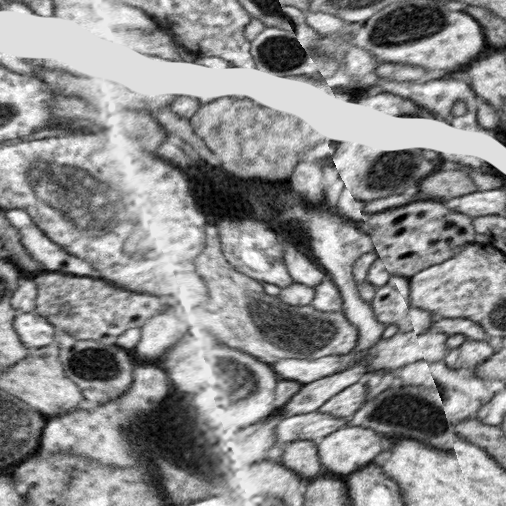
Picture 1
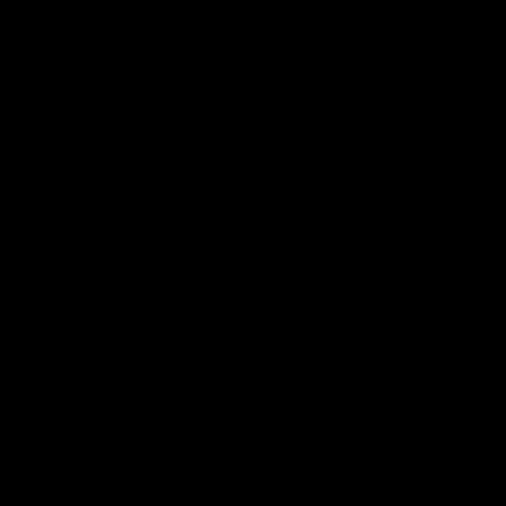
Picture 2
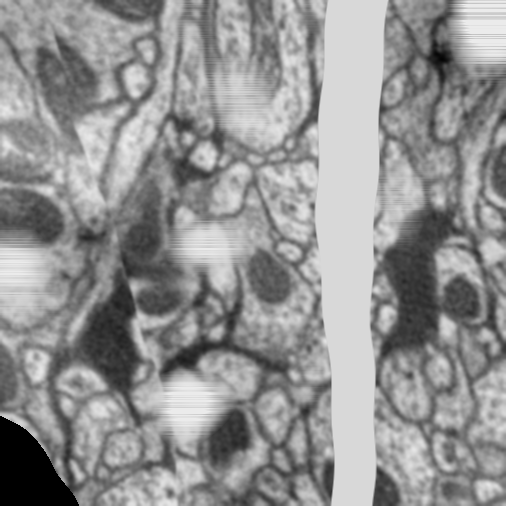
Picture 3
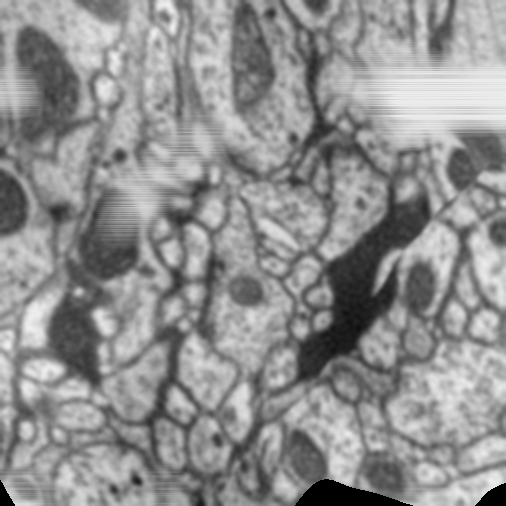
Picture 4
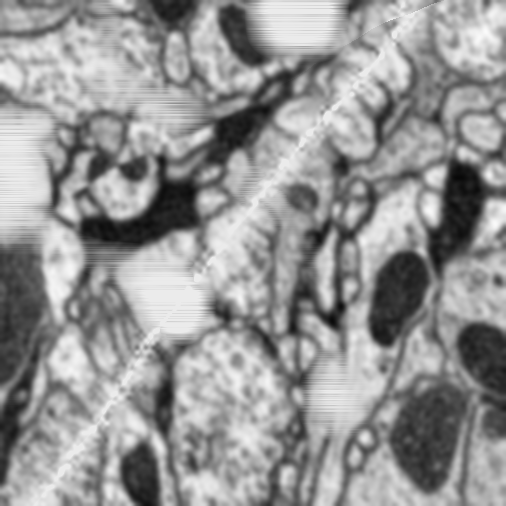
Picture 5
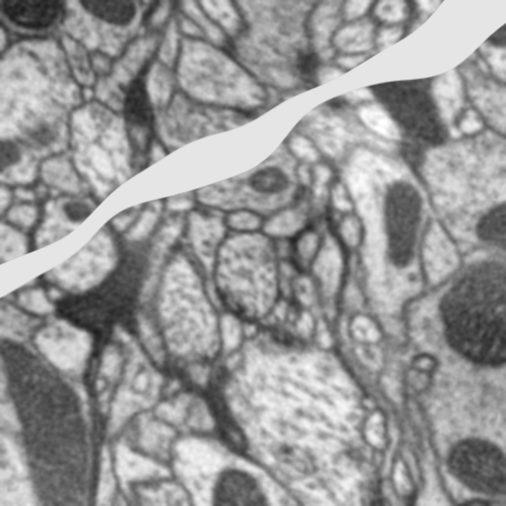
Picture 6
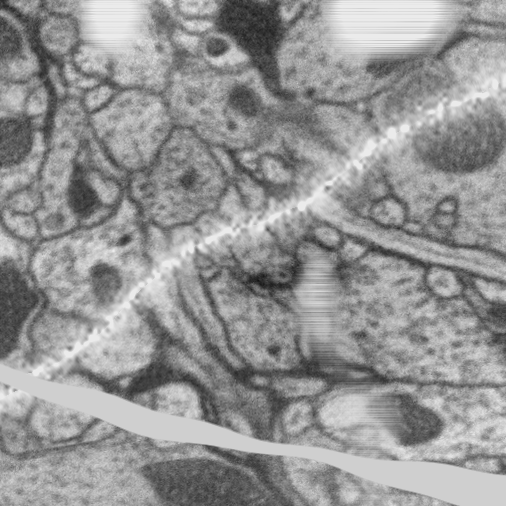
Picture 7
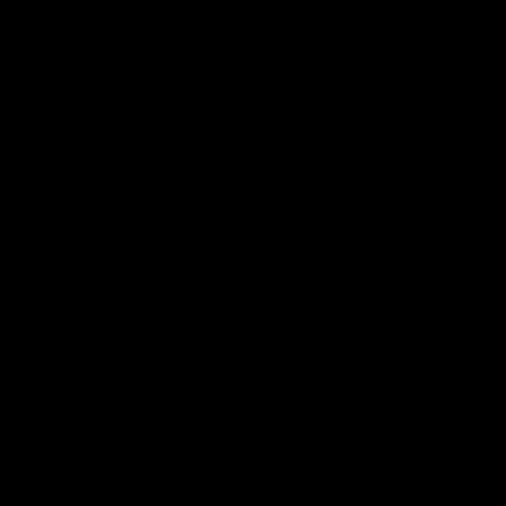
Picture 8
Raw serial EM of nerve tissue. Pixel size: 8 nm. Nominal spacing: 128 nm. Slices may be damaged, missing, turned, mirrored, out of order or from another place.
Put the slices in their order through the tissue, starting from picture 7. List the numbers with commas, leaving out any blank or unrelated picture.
7, 6, 5, 4, 3, 1

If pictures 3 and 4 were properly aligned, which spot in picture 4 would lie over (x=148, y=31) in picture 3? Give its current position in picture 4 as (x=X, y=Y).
(x=116, y=37)

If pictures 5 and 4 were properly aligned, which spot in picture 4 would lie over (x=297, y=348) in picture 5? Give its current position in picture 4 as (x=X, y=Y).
(x=203, y=165)

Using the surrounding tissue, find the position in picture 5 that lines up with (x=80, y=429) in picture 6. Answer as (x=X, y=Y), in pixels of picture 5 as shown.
(x=32, y=340)

